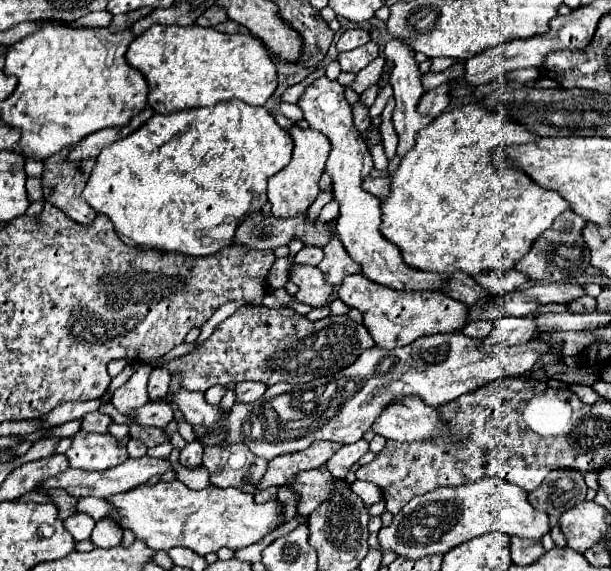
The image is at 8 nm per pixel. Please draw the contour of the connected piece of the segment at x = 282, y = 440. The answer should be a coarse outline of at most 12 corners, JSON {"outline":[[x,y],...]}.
{"outline":[[462,333],[366,349],[230,411],[166,395],[218,447],[270,461],[356,443],[394,401],[440,407],[534,367],[550,343]]}

